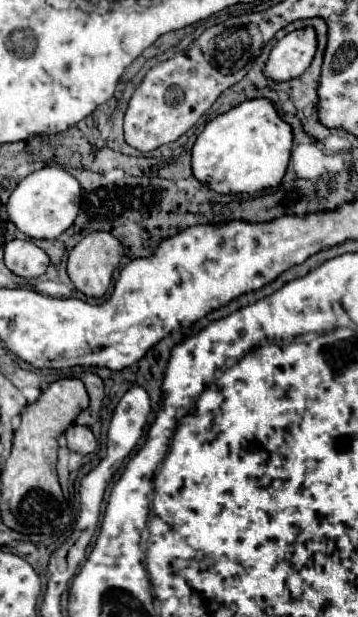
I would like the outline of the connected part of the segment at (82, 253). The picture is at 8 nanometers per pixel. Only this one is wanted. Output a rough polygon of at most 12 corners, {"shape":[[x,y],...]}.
{"shape":[[87,234],[67,260],[75,288],[101,298],[111,284],[121,242]]}

